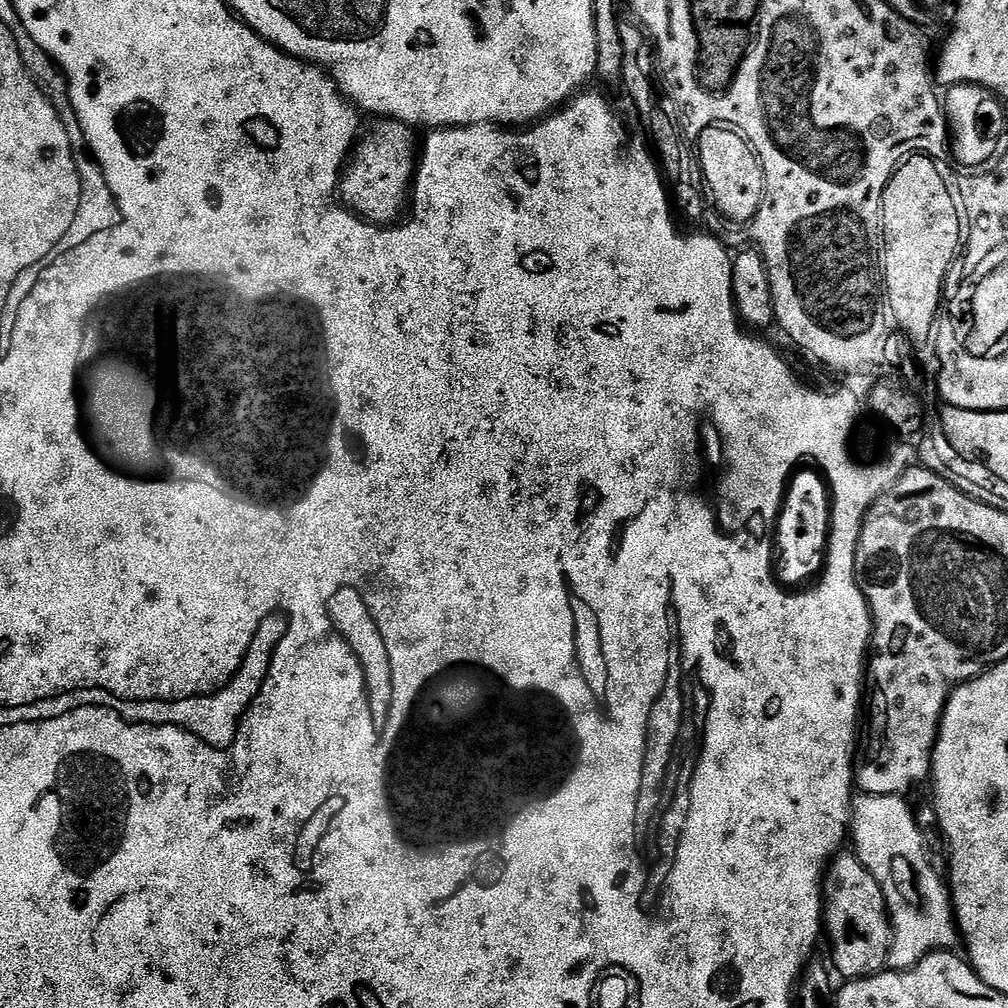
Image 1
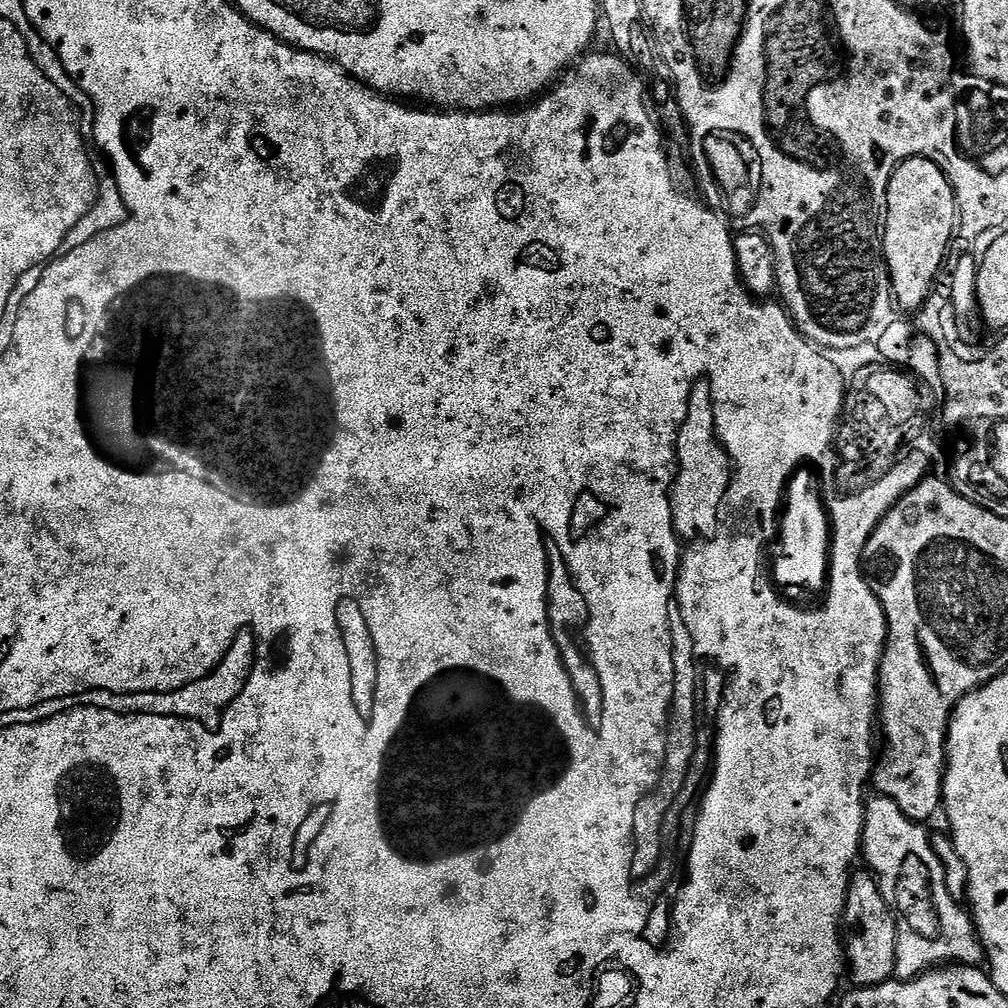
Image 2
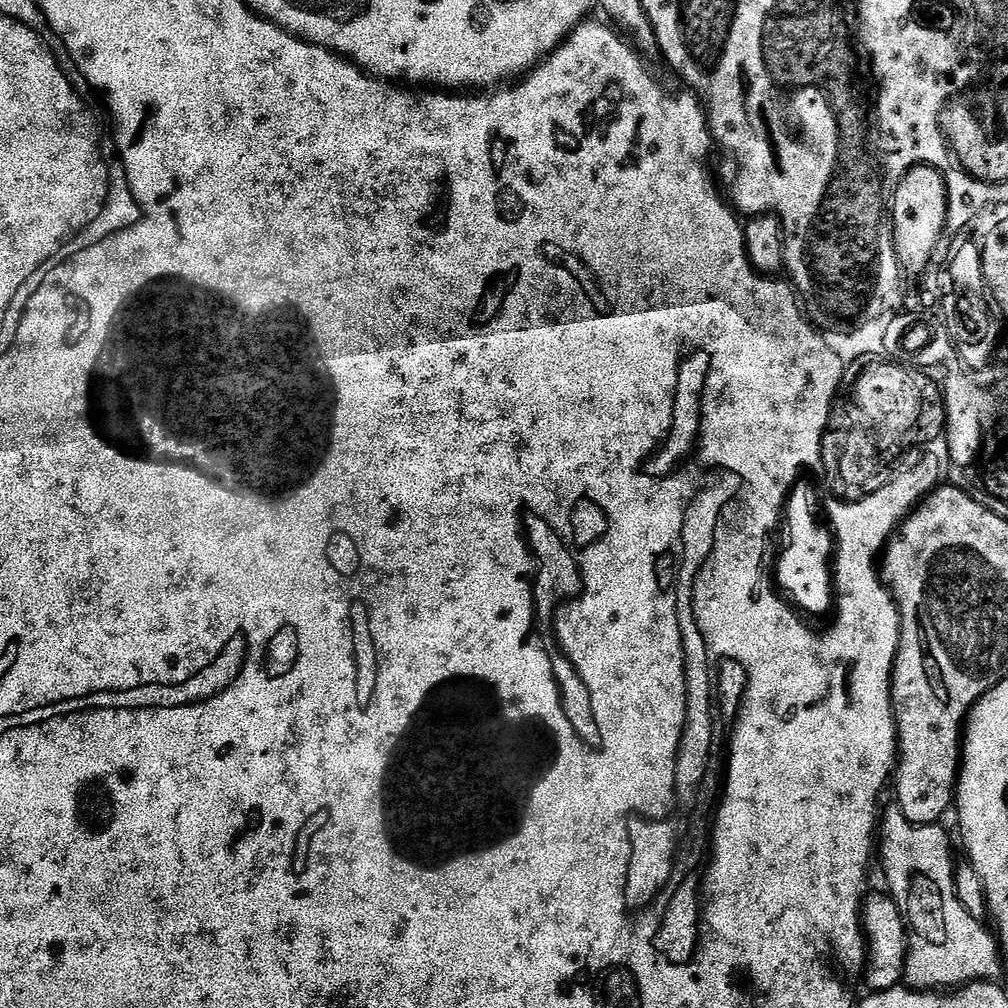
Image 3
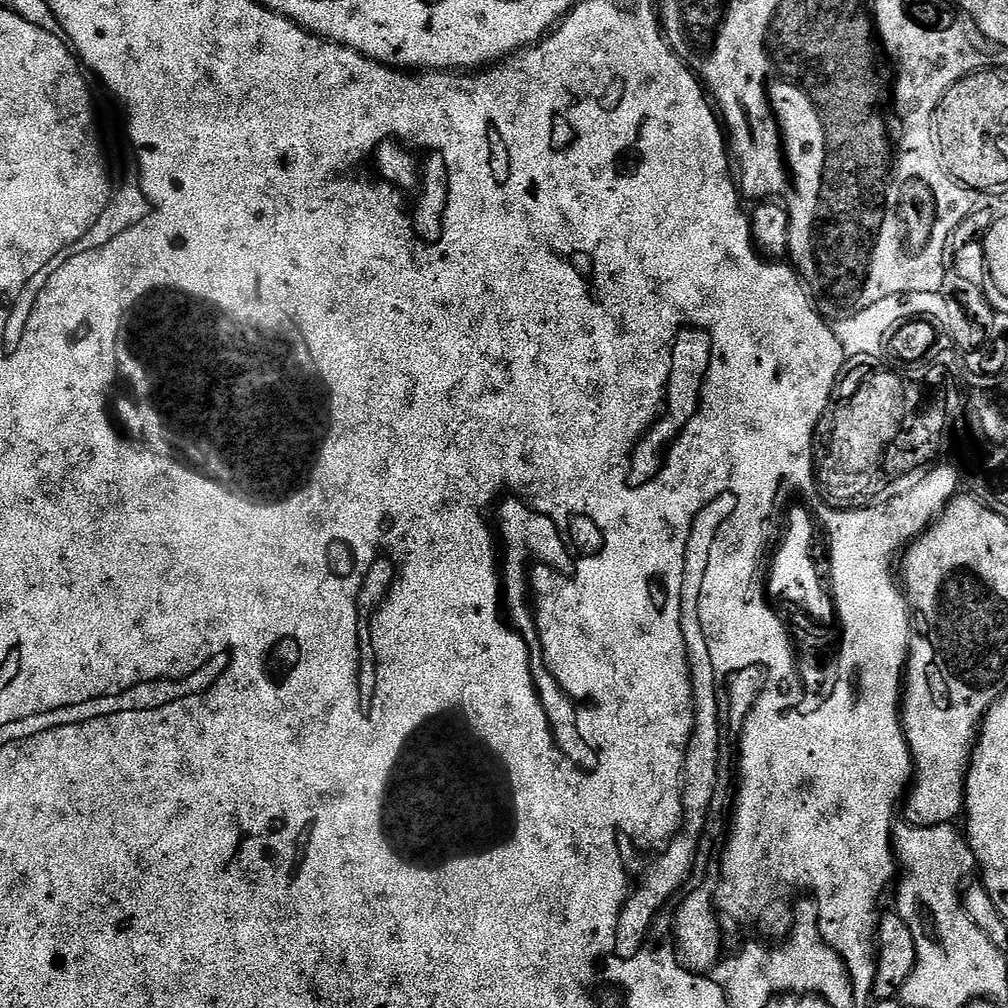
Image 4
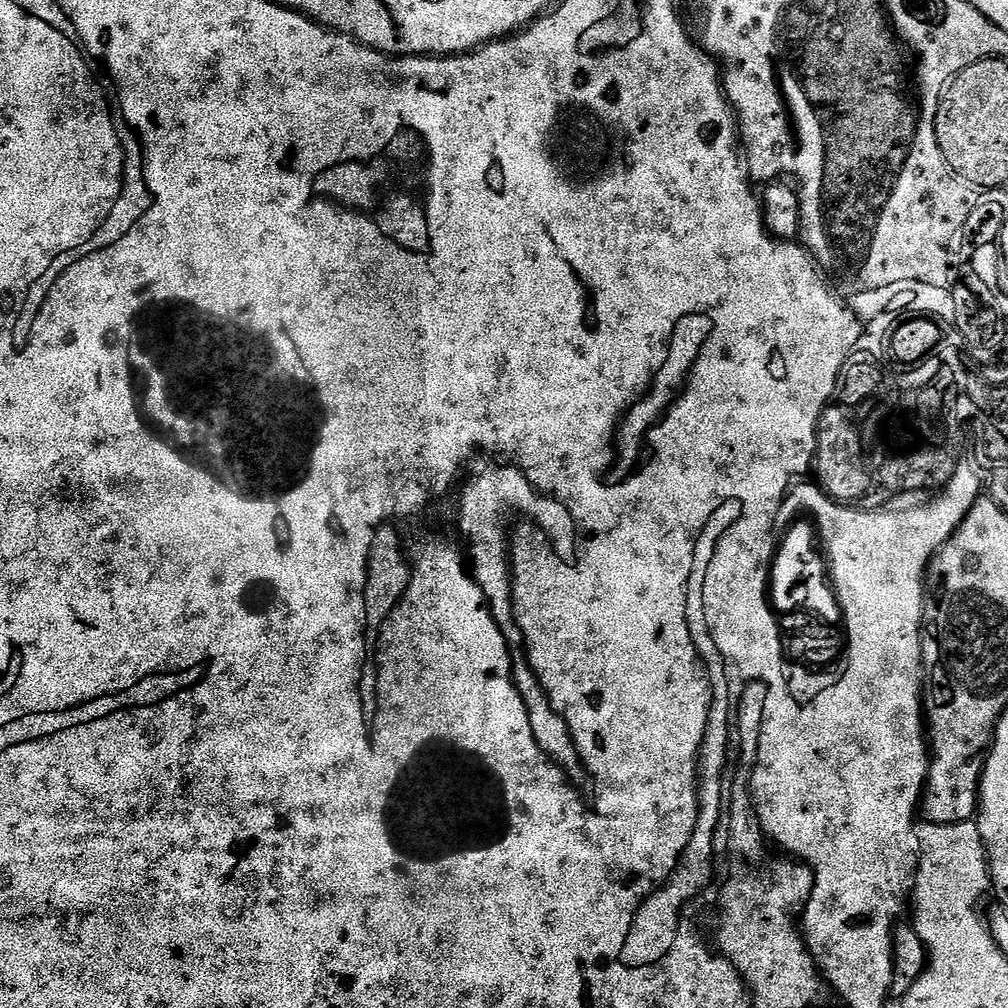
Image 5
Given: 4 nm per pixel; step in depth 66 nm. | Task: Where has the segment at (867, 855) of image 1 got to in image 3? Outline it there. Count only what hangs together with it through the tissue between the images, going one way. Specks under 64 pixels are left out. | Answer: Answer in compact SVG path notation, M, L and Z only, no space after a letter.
M898 806L883 809L878 824L878 860L884 863L887 891L904 915L908 925L908 961L904 967L903 983L913 990L955 990L973 982L992 982L1000 972L1002 953L997 937L987 932L981 921L974 919L958 902L954 890L956 864L952 860L952 844L939 823L911 824Z

